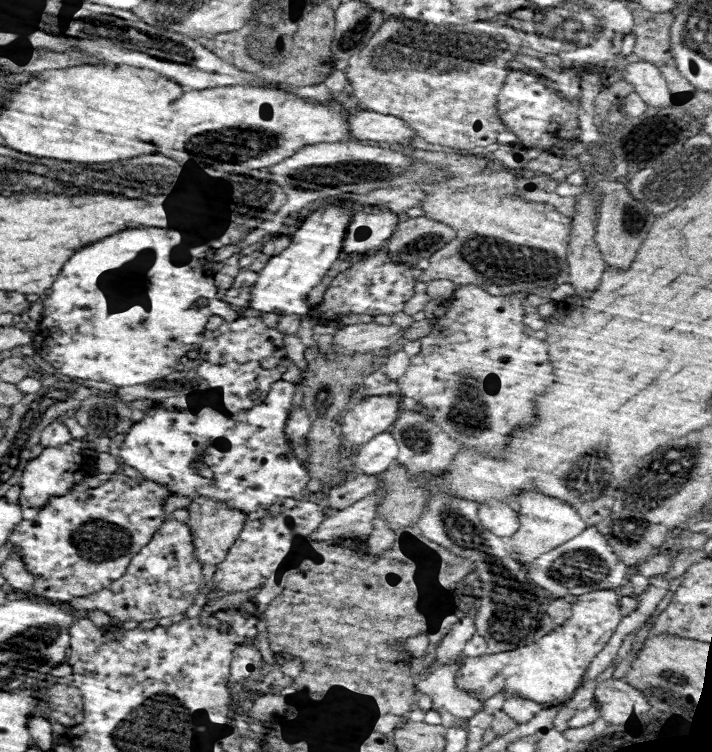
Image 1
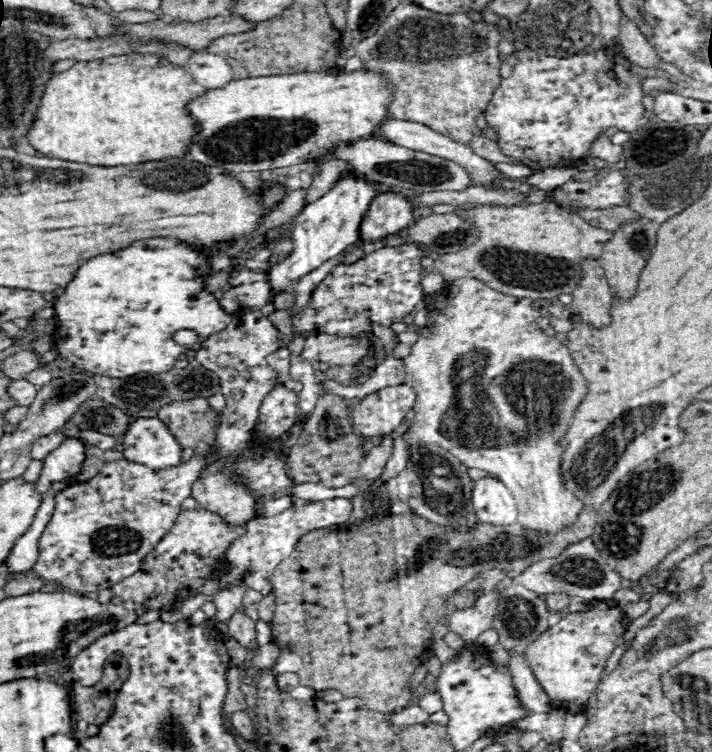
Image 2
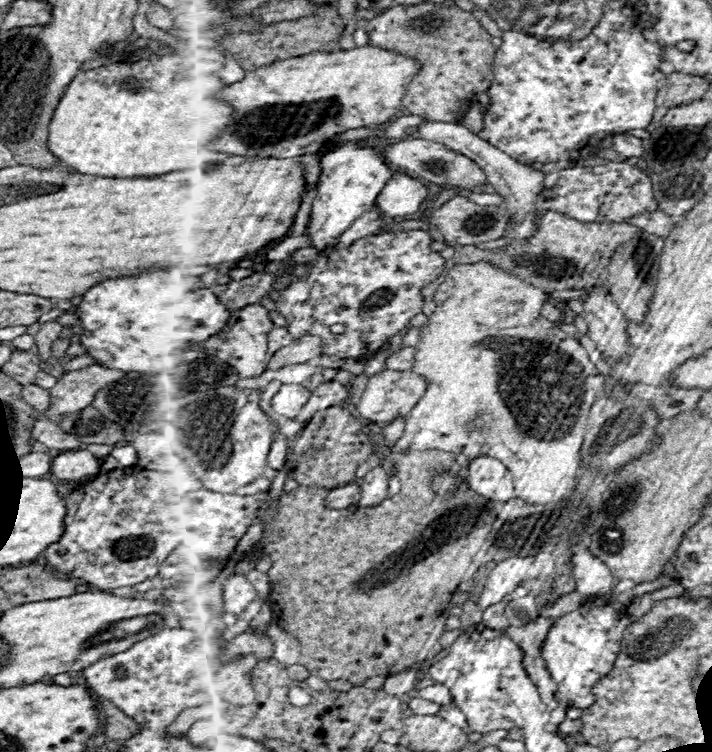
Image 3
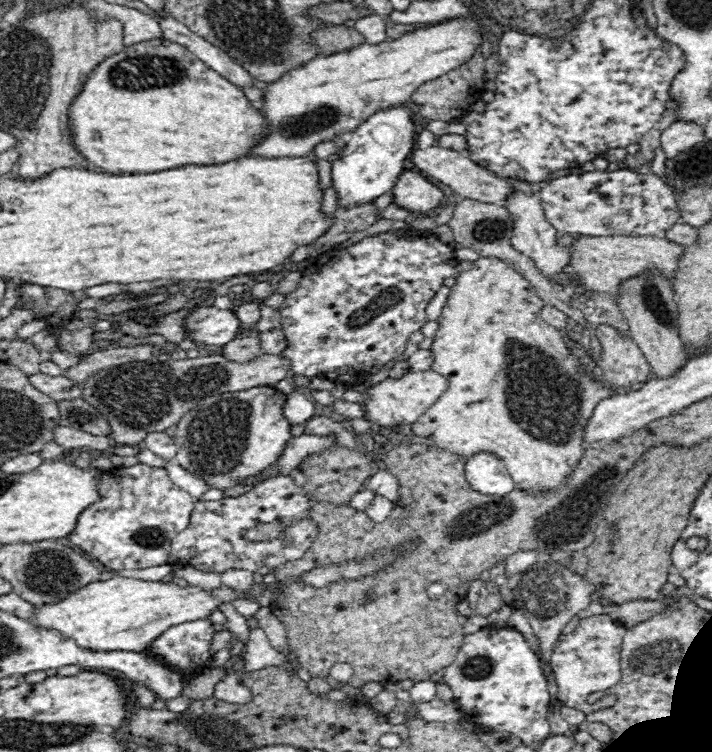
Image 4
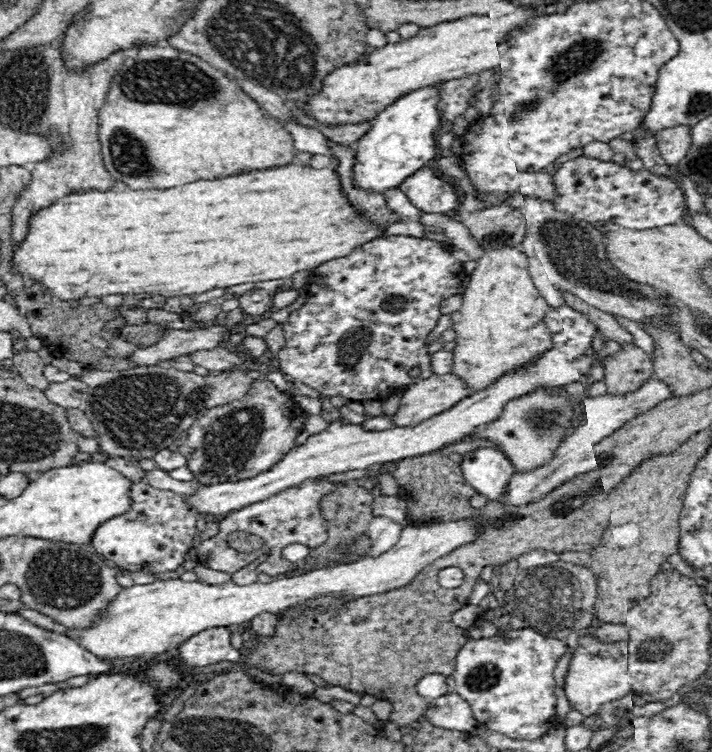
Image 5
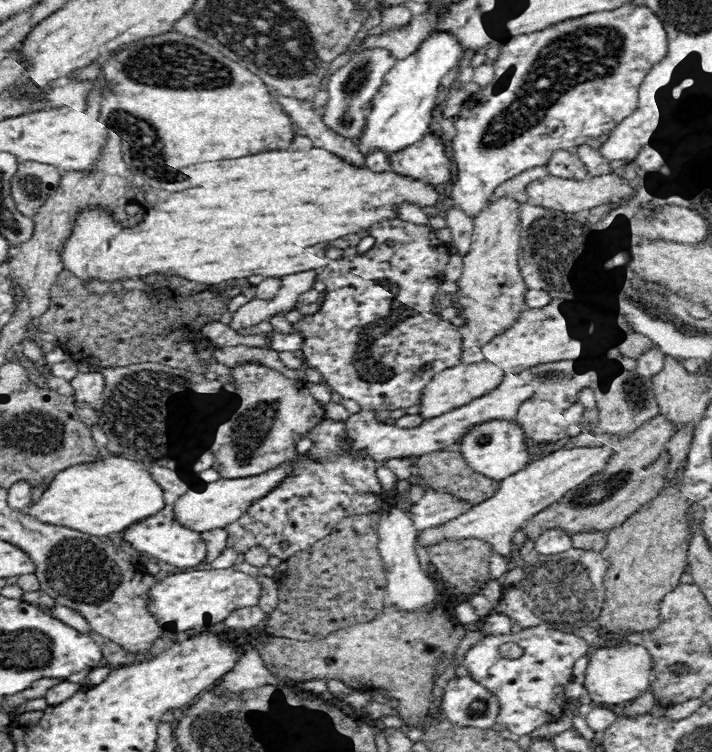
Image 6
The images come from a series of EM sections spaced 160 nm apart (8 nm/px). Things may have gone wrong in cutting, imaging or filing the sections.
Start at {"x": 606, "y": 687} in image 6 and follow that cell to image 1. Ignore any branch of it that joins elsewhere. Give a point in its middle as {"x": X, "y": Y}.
{"x": 550, "y": 671}

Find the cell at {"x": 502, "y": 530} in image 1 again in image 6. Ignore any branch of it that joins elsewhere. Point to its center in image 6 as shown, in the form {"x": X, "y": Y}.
{"x": 498, "y": 449}

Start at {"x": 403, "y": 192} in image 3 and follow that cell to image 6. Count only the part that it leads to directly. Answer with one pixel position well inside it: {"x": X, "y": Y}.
{"x": 428, "y": 162}

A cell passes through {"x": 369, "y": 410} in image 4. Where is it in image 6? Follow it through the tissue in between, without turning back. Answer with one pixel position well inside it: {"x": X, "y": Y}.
{"x": 461, "y": 385}

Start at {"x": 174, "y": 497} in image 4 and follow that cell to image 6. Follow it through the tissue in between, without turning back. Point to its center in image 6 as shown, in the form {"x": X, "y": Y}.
{"x": 161, "y": 536}

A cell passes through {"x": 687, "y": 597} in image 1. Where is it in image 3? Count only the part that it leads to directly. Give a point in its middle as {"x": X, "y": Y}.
{"x": 649, "y": 696}

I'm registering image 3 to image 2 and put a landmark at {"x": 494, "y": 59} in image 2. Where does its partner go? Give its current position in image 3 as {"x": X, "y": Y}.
{"x": 494, "y": 51}

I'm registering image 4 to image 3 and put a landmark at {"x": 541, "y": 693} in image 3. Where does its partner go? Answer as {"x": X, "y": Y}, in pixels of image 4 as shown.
{"x": 541, "y": 701}

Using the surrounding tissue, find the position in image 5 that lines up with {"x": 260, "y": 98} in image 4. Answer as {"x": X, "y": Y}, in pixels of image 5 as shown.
{"x": 262, "y": 109}

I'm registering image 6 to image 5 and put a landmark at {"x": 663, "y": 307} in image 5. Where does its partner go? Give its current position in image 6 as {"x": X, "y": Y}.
{"x": 653, "y": 310}

